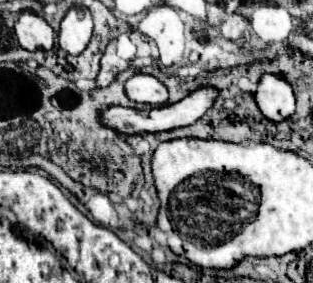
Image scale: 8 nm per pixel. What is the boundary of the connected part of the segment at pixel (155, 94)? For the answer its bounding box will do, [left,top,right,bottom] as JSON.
[125,75,167,107]

